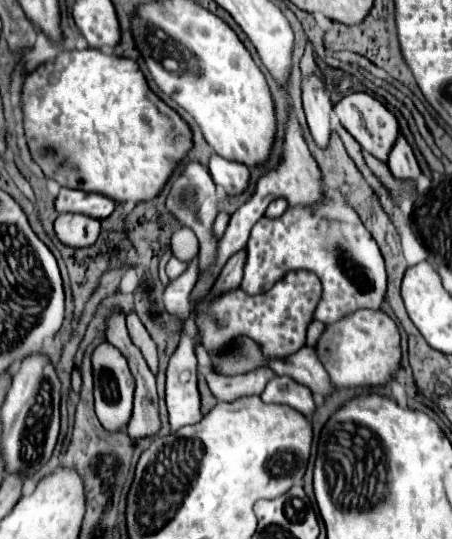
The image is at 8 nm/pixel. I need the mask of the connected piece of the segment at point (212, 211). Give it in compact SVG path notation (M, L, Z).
M188 162L184 172L172 182L172 190L168 194L166 206L172 214L176 214L176 218L194 230L194 234L200 240L200 254L198 254L198 270L200 274L204 274L210 266L216 264L216 252L218 252L218 238L212 232L212 224L218 216L218 192L216 186L208 174L208 170L198 164L198 162Z

